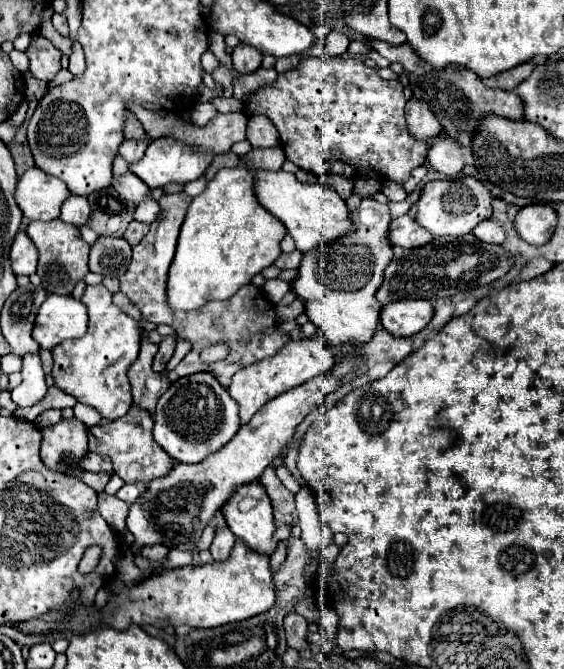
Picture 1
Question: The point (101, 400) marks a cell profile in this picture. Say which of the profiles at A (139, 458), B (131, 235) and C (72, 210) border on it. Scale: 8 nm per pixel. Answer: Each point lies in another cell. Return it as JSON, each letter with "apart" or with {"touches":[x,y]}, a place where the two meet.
{"A":{"touches":[119,417]},"B":"apart","C":"apart"}

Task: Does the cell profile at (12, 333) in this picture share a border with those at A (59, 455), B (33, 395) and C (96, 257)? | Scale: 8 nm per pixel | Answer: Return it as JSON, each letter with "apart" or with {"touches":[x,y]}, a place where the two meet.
{"A":"apart","B":{"touches":[30,354]},"C":"apart"}

